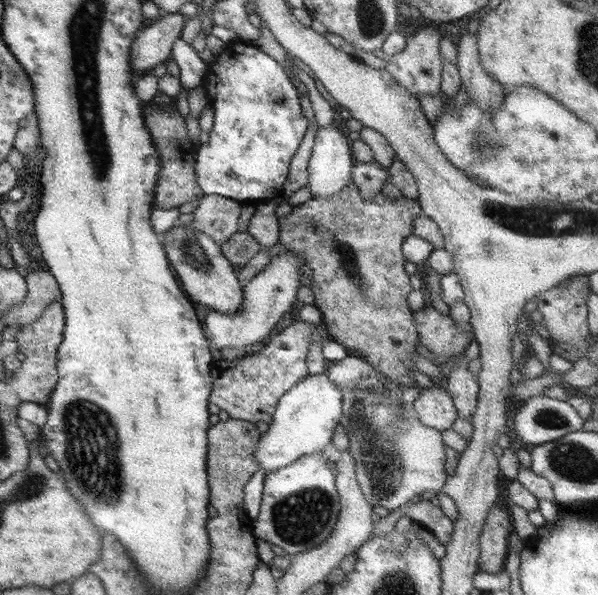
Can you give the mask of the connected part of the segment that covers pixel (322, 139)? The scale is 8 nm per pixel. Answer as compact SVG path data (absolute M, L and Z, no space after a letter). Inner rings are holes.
M335 126L319 127L307 161L307 182L311 198L335 195L349 183L351 155L347 139Z

